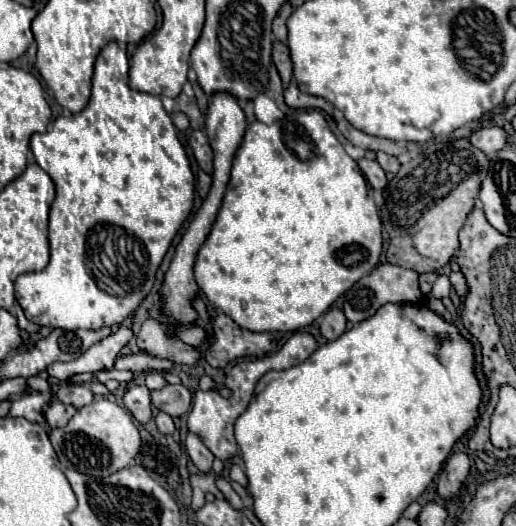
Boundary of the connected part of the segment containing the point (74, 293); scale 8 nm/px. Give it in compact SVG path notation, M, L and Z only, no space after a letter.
M110 42L96 58L88 106L78 114L56 118L52 130L32 136L30 148L38 166L56 184L56 198L48 224L50 262L40 274L18 276L18 304L30 322L48 328L100 330L122 324L152 290L156 270L194 206L194 174L172 118L158 96L128 86L128 58L116 42Z

